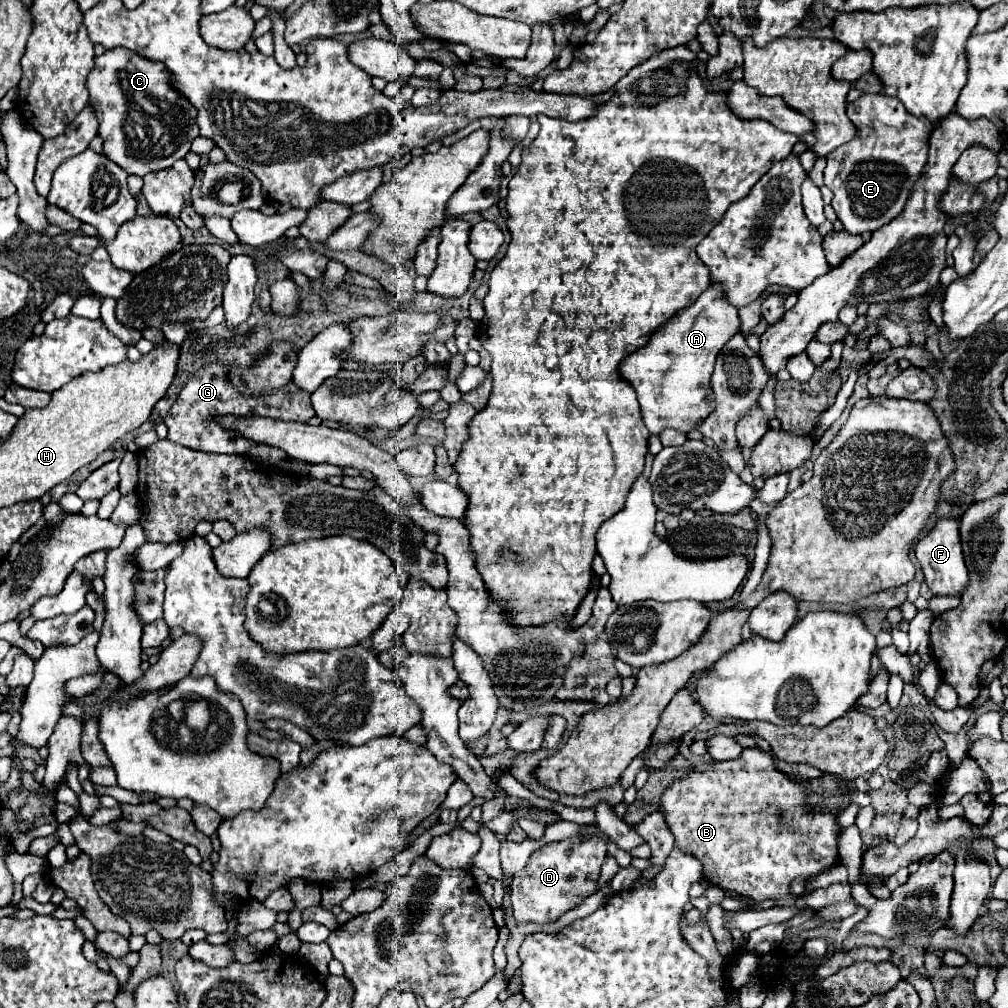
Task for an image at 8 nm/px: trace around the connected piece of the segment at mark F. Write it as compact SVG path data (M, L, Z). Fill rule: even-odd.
M940 518L934 528L918 540L914 546L914 554L922 566L924 580L930 586L930 592L934 596L944 594L960 594L966 588L968 582L968 570L964 566L962 556L962 544L960 544L960 522L956 518Z

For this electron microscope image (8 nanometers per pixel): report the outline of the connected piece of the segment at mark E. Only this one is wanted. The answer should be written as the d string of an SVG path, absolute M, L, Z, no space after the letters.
M862 94L856 102L848 104L846 112L848 112L848 118L854 122L858 134L852 142L836 148L836 152L826 156L824 184L834 192L832 208L838 220L844 224L844 230L852 234L864 234L864 232L874 232L882 228L902 212L910 196L910 190L916 178L920 176L920 170L926 164L930 130L926 130L926 118L916 118L912 114L906 114L906 108L902 106L902 102L886 94Z

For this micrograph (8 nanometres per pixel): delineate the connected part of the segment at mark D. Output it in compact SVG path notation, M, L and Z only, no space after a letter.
M578 836L562 842L552 842L536 850L526 868L514 876L512 904L518 922L548 922L558 920L570 908L576 908L596 890L602 862L606 858L606 842L598 838L580 840Z

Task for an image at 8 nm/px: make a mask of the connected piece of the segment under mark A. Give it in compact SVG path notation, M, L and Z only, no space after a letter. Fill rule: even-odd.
M708 288L694 306L676 314L662 330L652 334L650 344L628 354L620 362L618 372L636 390L648 432L660 434L664 428L674 428L688 434L710 416L710 410L714 410L714 394L710 386L714 362L720 348L738 330L738 308L722 302L718 290Z

